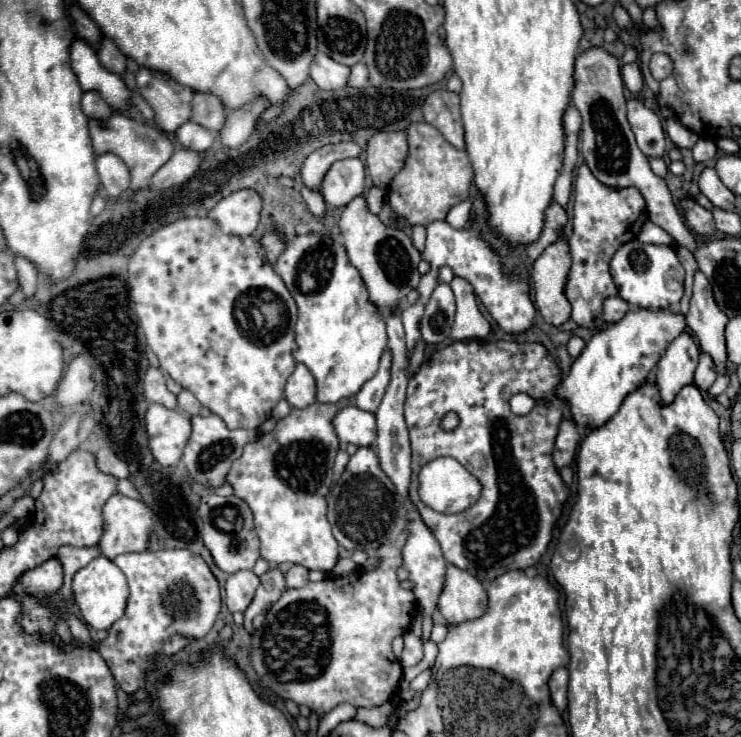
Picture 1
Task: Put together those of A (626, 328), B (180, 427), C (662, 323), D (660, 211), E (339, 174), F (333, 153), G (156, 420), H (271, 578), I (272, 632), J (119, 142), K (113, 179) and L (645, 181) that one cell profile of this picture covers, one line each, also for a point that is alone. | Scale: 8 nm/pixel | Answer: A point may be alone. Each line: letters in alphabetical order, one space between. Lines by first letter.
A C
B G
D L
E
F
H
I
J
K

